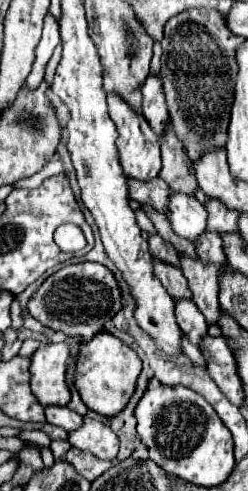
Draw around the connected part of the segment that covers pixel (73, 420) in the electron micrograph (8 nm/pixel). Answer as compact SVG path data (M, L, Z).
M46 407L44 411L46 411L46 421L48 423L60 425L66 431L78 429L82 425L82 417L76 411L72 411L70 407Z

